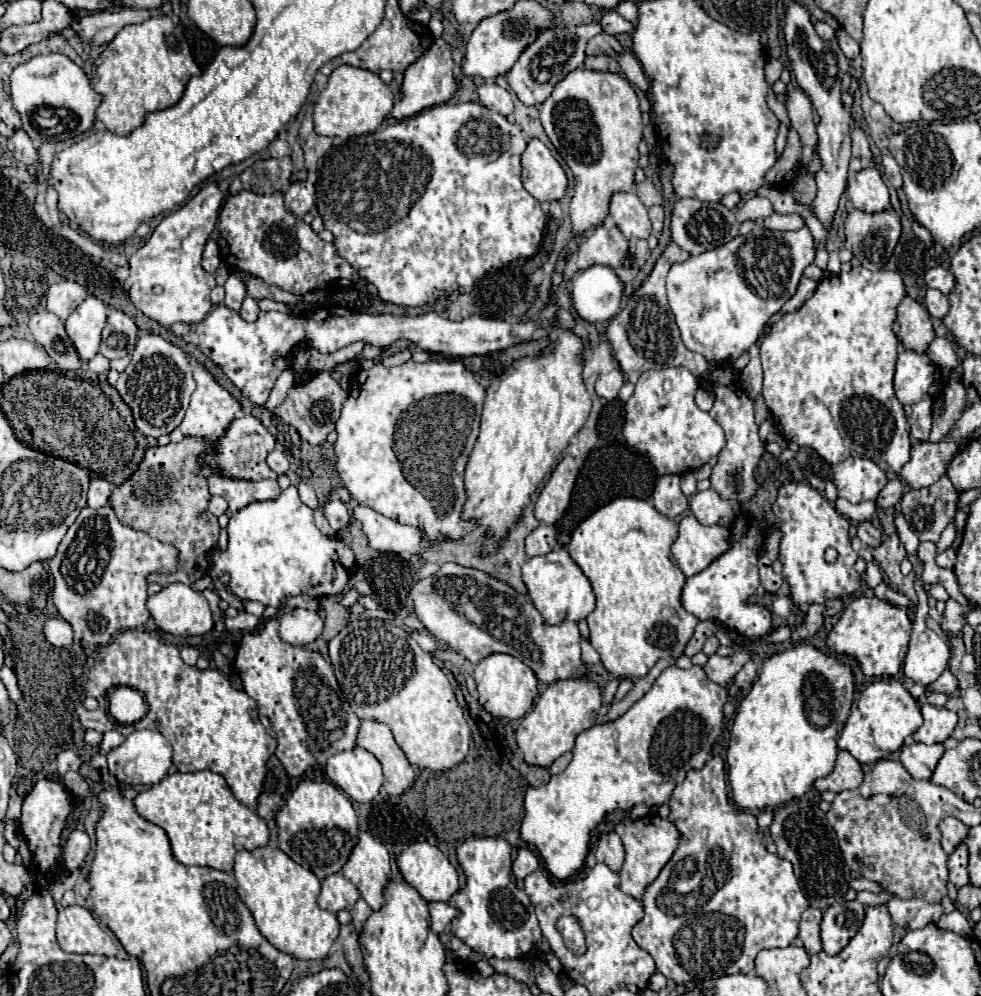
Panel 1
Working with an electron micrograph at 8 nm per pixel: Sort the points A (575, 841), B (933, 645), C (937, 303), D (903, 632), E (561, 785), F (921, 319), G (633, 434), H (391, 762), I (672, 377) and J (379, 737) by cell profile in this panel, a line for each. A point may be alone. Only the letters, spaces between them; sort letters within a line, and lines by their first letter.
A E
B
C
D
F
G I
H J

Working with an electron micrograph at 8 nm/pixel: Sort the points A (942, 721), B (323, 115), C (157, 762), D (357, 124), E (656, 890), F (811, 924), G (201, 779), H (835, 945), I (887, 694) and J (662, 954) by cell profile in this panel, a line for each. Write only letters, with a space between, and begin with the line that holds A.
A
B D
C
E J
F
G
H
I

